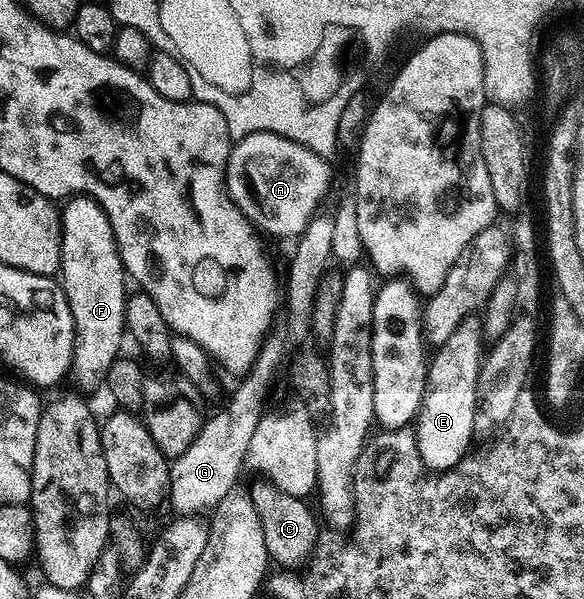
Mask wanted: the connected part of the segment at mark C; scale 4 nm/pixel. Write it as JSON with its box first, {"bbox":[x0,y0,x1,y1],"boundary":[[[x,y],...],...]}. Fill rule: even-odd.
{"bbox":[248,481,320,569],"boundary":[[[257,481],[257,482],[258,483],[254,483],[252,485],[249,484],[248,490],[250,493],[250,500],[252,501],[254,508],[256,509],[256,513],[260,517],[260,525],[264,529],[264,545],[268,549],[268,553],[270,554],[271,560],[273,560],[275,564],[279,563],[279,565],[282,566],[279,568],[282,569],[305,568],[307,564],[311,562],[312,556],[310,556],[310,554],[313,553],[314,546],[316,546],[318,543],[318,527],[320,528],[320,523],[319,520],[316,518],[315,512],[312,510],[312,507],[311,507],[312,512],[310,512],[310,507],[308,504],[306,504],[307,500],[305,498],[299,497],[297,495],[293,495],[292,493],[288,493],[287,491],[280,489],[279,487],[275,486],[274,483],[271,483],[269,481]]]}

